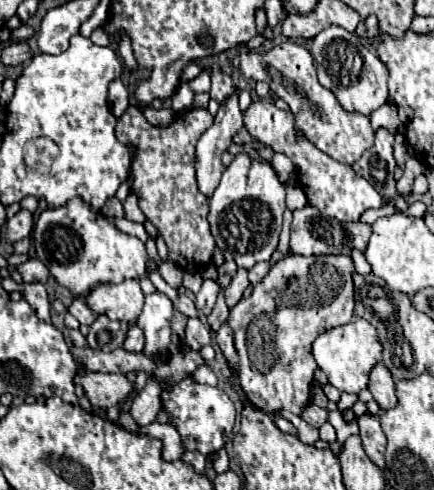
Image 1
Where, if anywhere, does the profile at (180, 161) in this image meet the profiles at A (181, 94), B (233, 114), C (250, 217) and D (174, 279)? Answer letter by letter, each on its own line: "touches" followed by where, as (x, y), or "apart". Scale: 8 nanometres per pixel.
A: touches (184, 111)
B: touches (194, 160)
C: touches (209, 223)
D: touches (176, 264)

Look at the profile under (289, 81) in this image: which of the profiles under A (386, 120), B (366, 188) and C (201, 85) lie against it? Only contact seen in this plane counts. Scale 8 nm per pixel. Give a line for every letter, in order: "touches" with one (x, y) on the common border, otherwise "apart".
A: touches (371, 124)
B: touches (313, 143)
C: apart

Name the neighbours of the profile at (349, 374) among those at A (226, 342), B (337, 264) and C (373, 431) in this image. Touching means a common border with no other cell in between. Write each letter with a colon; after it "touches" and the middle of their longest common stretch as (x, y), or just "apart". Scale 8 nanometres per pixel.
A: apart
B: touches (322, 333)
C: apart

